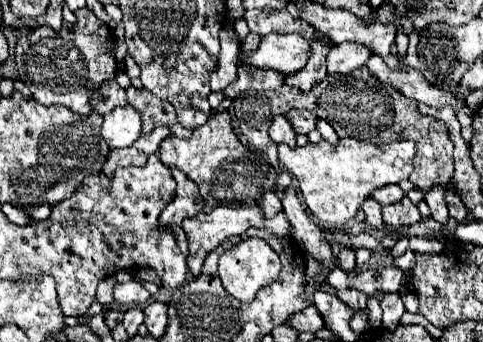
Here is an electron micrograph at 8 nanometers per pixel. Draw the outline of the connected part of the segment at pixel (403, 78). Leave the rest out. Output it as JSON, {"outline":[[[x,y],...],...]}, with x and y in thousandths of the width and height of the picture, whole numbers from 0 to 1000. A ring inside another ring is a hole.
{"outline":[[[768,161],[764,178],[756,184],[756,196],[785,237],[793,237],[797,249],[810,249],[818,266],[834,272],[847,289],[859,289],[863,301],[880,301],[880,307],[892,307],[892,313],[917,313],[917,307],[942,313],[946,307],[942,284],[930,266],[892,249],[876,225],[876,213],[863,208],[863,202],[810,208],[810,202],[801,202],[801,190],[793,190],[793,173],[781,167],[781,161]]]}

